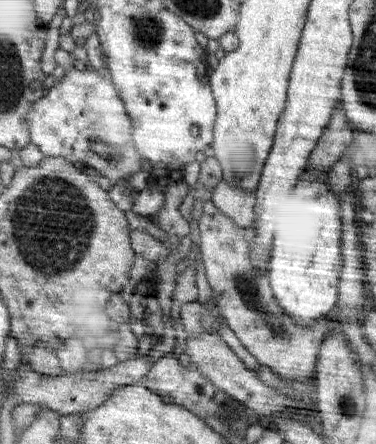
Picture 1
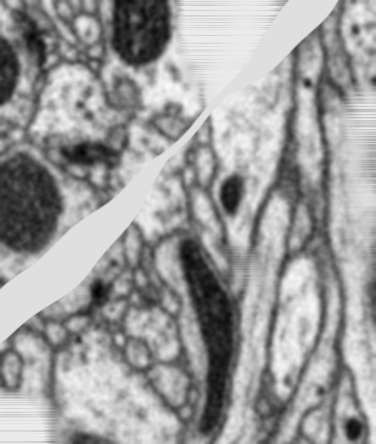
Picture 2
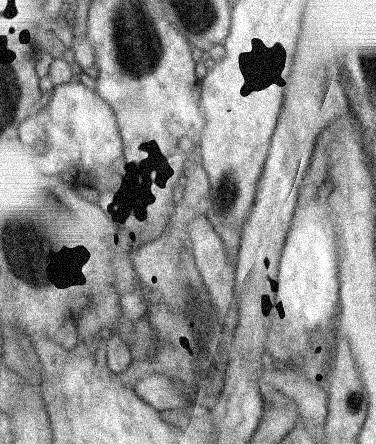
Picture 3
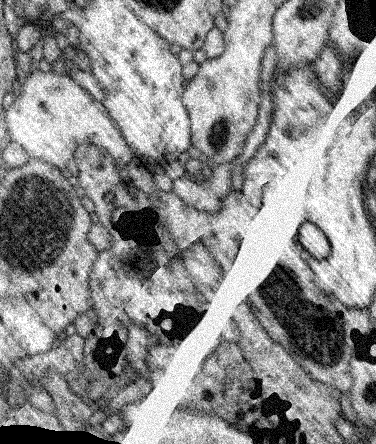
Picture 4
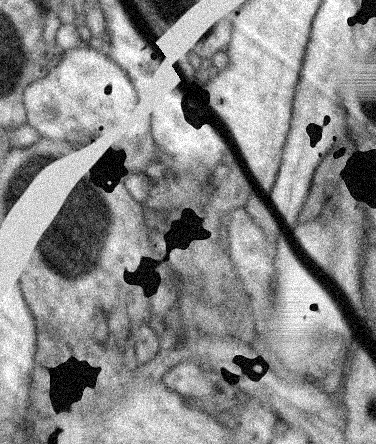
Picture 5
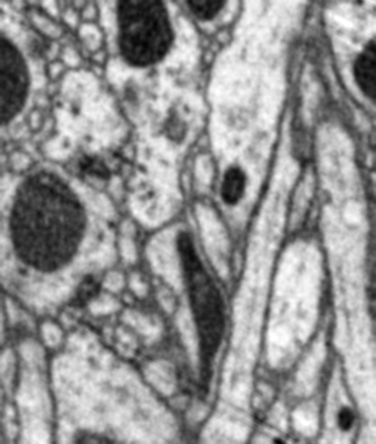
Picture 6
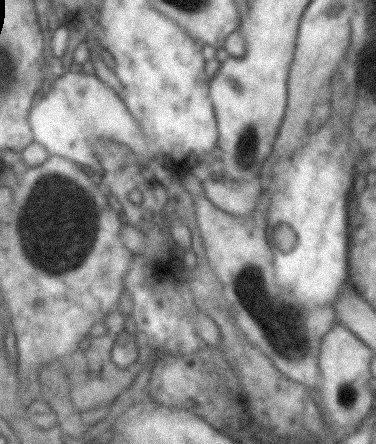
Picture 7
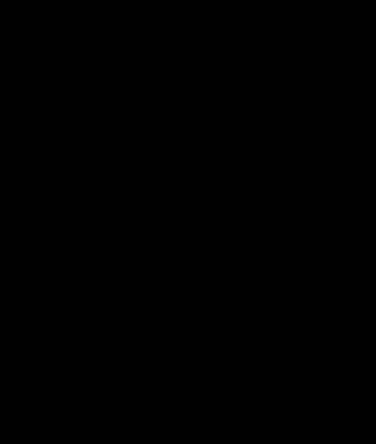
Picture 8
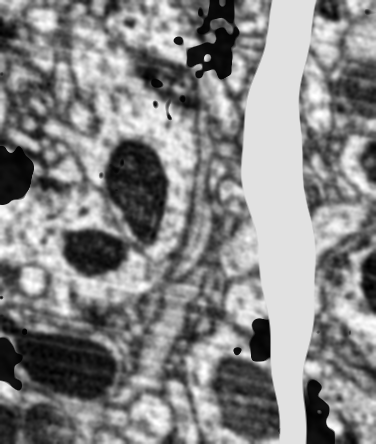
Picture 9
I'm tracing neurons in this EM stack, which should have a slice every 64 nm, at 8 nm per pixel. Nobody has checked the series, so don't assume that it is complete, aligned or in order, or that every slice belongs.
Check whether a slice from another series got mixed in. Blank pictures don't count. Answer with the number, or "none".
9

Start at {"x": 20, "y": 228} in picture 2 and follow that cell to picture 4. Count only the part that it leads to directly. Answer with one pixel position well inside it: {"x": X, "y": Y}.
{"x": 31, "y": 261}

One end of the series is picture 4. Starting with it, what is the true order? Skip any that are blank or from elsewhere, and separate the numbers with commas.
4, 7, 1, 5, 3, 6, 2

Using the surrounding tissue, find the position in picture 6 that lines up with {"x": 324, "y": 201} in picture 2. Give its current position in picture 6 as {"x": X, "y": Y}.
{"x": 315, "y": 194}

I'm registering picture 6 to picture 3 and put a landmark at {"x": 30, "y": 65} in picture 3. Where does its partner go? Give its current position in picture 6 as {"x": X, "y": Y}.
{"x": 38, "y": 51}

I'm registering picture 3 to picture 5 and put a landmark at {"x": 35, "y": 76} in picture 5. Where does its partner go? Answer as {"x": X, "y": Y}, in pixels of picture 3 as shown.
{"x": 29, "y": 111}

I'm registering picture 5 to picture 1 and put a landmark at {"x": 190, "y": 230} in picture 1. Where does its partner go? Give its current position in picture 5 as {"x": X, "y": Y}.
{"x": 218, "y": 235}

